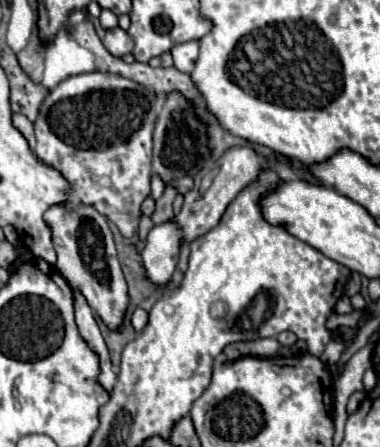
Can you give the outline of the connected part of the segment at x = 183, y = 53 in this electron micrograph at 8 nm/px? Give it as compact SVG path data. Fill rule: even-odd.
M191 40L191 42L183 42L179 46L173 46L171 54L175 60L175 68L189 74L195 68L195 62L199 56L199 42Z

